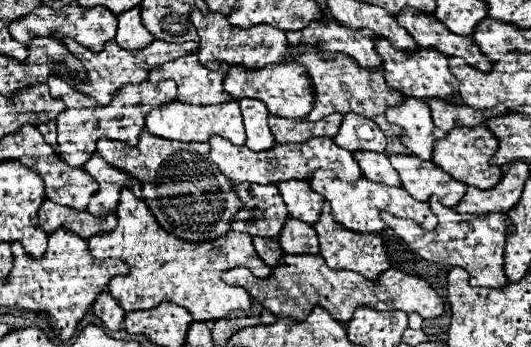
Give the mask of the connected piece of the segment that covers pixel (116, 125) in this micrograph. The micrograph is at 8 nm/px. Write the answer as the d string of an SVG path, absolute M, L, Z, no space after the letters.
M49 76L47 84L51 88L53 98L63 98L63 96L71 94L71 98L73 98L71 101L77 98L77 103L81 103L81 107L67 108L65 112L57 114L57 152L61 156L61 160L65 160L69 166L81 166L83 162L87 162L87 156L91 156L95 152L95 142L101 136L107 136L113 140L123 140L123 142L129 142L131 146L135 146L141 130L145 128L147 110L173 102L177 98L177 94L175 94L177 86L171 80L163 80L159 84L141 82L141 84L123 86L123 90L117 90L113 100L107 106L101 106L87 95L73 90L67 82L59 80L57 76Z

